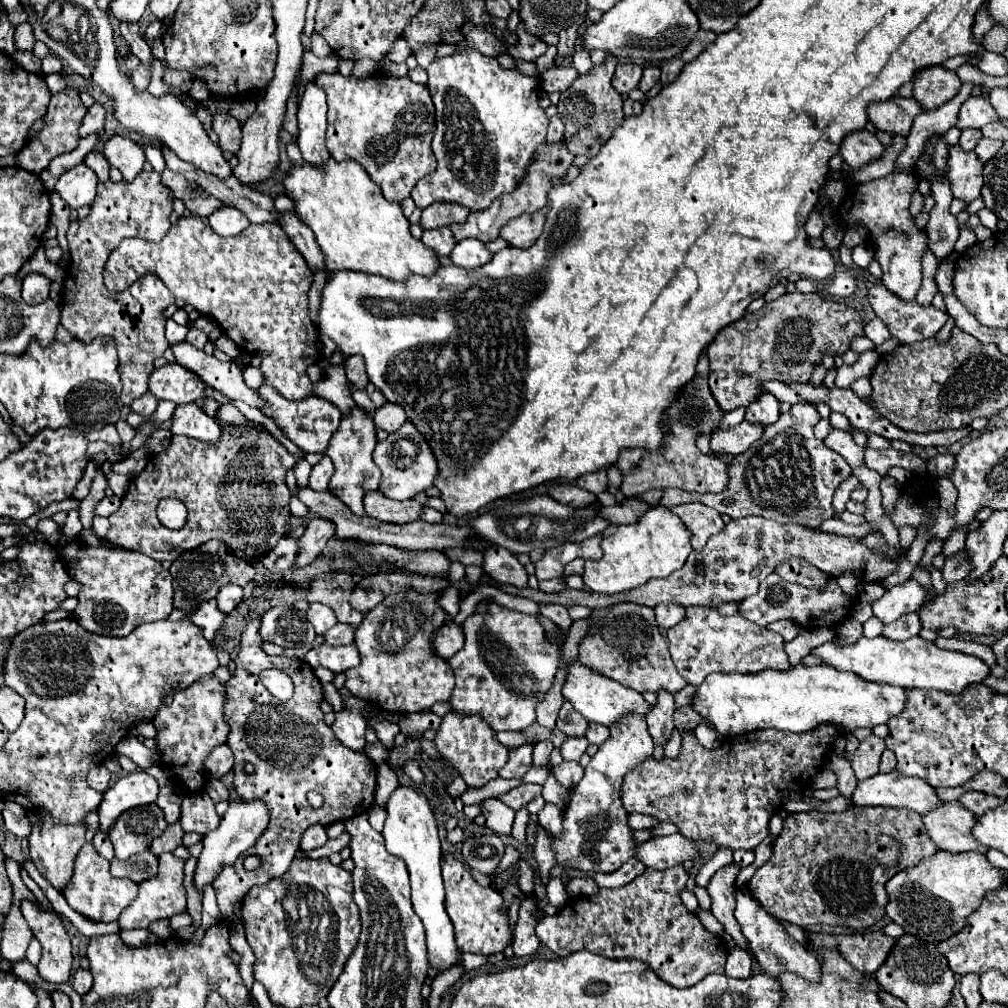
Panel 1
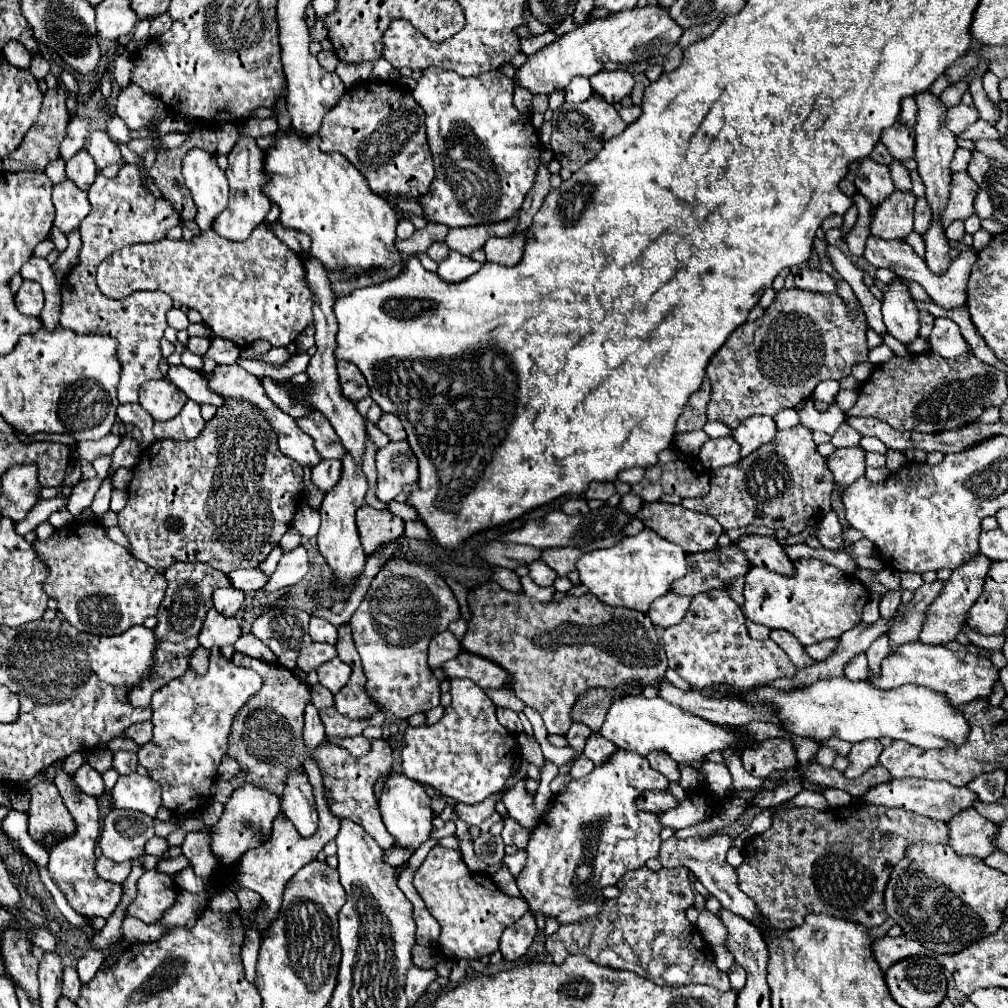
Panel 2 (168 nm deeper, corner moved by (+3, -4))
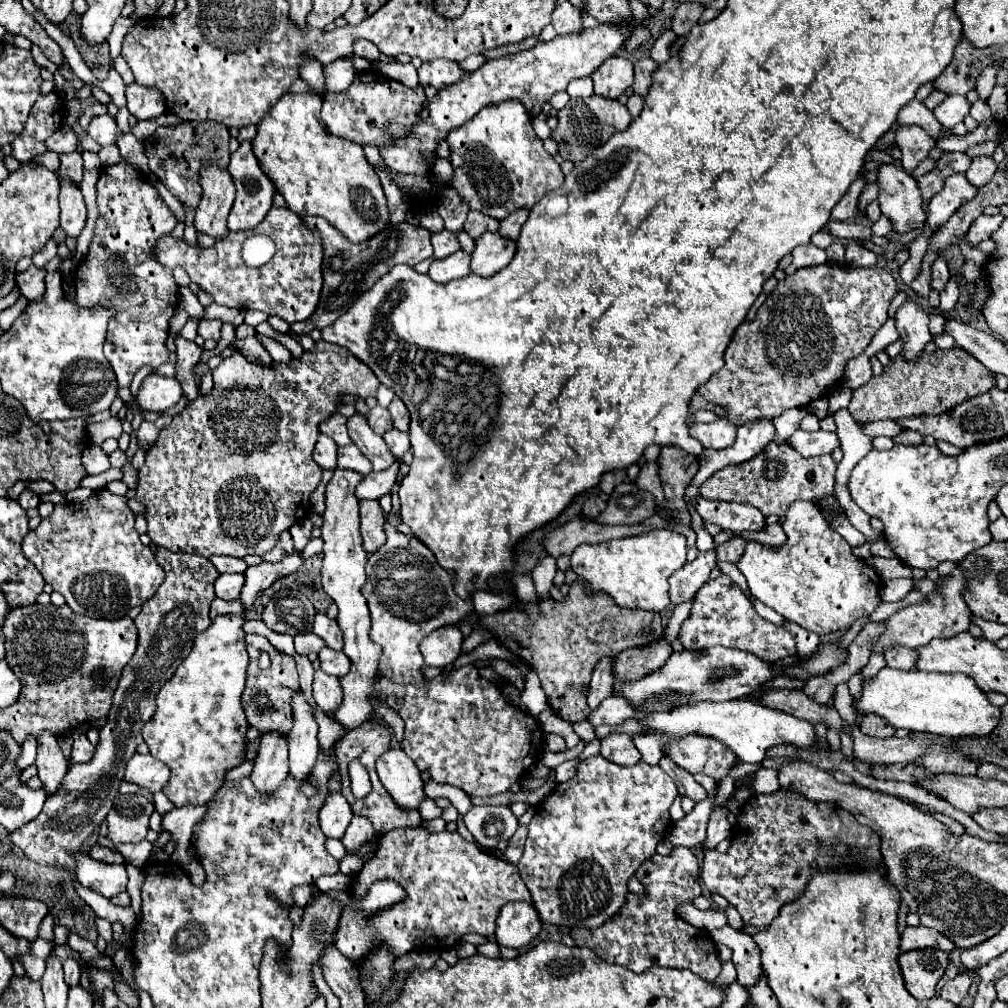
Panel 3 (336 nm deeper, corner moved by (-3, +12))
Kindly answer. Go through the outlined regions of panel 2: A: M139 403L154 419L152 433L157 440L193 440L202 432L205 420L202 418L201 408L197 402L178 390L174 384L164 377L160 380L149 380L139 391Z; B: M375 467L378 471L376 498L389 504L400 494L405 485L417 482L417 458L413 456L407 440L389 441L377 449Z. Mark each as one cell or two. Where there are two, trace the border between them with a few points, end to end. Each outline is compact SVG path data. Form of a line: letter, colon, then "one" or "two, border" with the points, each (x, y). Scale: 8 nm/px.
A: two, border (188, 399), (180, 411), (171, 418), (163, 421), (154, 421)
B: one

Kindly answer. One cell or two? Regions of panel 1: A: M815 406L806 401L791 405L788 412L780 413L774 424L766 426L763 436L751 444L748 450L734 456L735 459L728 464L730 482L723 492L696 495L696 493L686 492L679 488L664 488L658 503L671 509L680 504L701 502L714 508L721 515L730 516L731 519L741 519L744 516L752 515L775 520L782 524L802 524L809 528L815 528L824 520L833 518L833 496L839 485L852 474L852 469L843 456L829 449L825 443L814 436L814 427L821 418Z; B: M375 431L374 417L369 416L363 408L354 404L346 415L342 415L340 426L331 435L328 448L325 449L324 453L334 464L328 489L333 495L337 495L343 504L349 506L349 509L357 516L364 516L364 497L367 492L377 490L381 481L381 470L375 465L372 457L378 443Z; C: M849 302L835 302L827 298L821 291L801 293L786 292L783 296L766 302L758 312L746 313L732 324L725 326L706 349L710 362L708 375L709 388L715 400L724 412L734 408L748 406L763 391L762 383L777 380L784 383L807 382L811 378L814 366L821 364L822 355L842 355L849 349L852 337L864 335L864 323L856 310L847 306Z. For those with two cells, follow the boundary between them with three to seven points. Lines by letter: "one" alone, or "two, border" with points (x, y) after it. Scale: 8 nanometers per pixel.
A: one
B: one
C: one

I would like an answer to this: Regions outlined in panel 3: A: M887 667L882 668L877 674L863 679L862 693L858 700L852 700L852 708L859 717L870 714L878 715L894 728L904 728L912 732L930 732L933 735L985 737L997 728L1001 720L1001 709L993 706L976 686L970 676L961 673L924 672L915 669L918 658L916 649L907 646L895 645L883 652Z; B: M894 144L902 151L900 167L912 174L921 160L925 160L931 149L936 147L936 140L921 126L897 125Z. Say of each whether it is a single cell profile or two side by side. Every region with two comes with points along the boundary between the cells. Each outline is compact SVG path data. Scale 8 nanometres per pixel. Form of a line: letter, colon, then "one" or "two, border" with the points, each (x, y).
A: two, border (887, 667), (903, 670), (914, 669)
B: one

